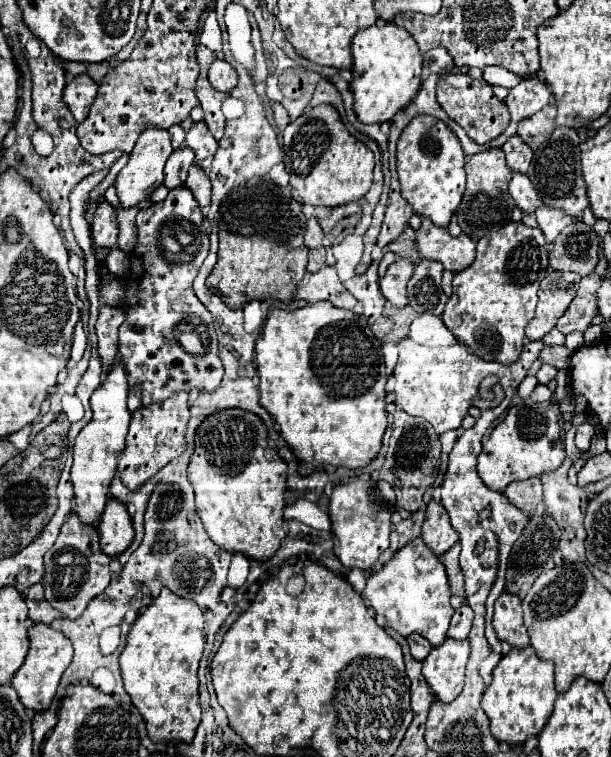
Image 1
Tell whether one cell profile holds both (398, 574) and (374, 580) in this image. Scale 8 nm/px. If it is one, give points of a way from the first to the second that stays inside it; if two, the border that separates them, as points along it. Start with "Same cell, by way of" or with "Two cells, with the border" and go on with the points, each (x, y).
Same cell, by way of (386, 577)

